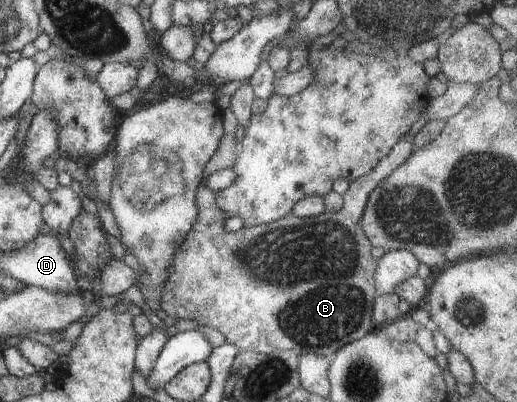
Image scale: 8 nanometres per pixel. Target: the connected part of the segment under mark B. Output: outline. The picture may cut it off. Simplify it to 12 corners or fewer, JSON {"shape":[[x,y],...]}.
{"shape":[[237,116],[204,168],[161,308],[239,352],[331,358],[375,330],[369,194],[230,233],[208,185]]}

